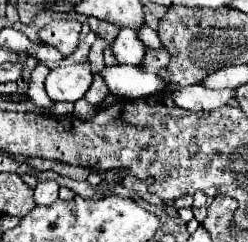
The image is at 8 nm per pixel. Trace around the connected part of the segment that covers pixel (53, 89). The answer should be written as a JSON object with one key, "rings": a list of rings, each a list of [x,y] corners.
{"rings":[[[72,64],[54,68],[48,74],[44,88],[52,102],[76,102],[84,98],[90,84],[92,84],[90,70],[84,68],[82,64]]]}

